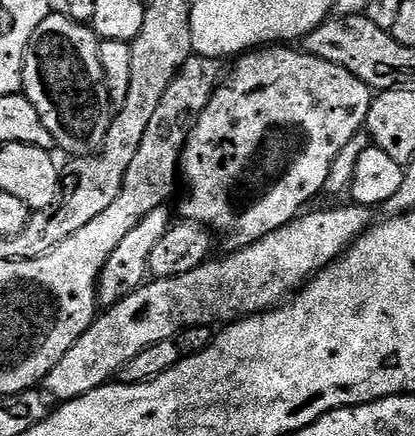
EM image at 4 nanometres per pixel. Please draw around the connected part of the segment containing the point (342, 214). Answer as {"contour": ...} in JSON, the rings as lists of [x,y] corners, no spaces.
{"contour":[[[349,205],[338,206],[335,210],[311,209],[292,219],[287,226],[281,226],[279,230],[256,240],[251,246],[227,253],[227,258],[215,257],[213,260],[207,260],[192,272],[184,272],[175,278],[154,278],[147,281],[132,291],[127,298],[121,298],[117,304],[99,313],[88,332],[84,332],[84,336],[80,336],[80,340],[76,340],[76,344],[72,344],[72,348],[64,352],[64,357],[57,362],[56,368],[48,372],[44,383],[45,393],[59,403],[71,402],[107,385],[117,375],[118,370],[124,368],[124,364],[128,364],[132,356],[140,356],[144,348],[152,348],[152,344],[160,344],[160,340],[177,339],[178,333],[188,326],[213,327],[214,322],[229,324],[252,314],[265,314],[267,310],[283,305],[323,268],[337,262],[363,232],[375,225],[375,211],[371,207]]]}

